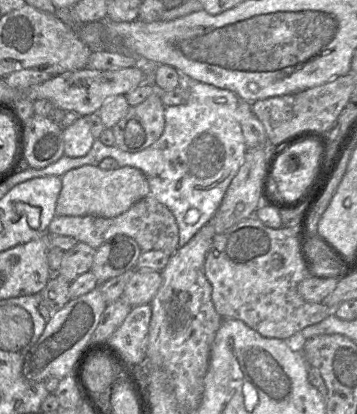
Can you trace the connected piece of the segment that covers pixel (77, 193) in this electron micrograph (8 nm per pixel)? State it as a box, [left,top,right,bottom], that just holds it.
[56,165,150,217]

